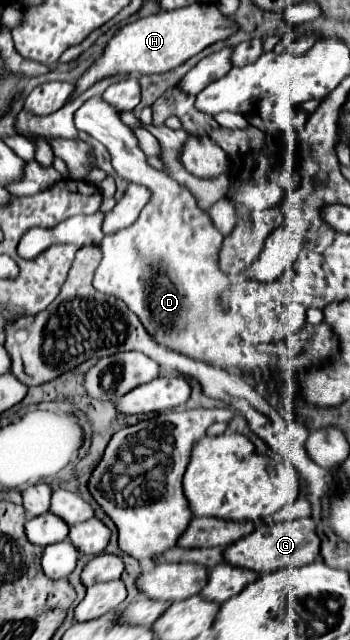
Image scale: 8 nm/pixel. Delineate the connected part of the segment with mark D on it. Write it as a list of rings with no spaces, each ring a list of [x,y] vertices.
[[[100,96],[90,98],[74,114],[74,124],[78,130],[88,132],[92,138],[96,138],[106,146],[106,150],[112,156],[112,166],[120,178],[146,186],[152,194],[148,204],[142,208],[138,220],[130,228],[118,230],[116,234],[108,234],[100,242],[102,262],[94,274],[92,282],[94,288],[106,296],[124,300],[126,306],[140,318],[146,332],[168,350],[176,350],[184,356],[206,362],[210,366],[218,366],[222,370],[238,370],[254,374],[260,384],[268,384],[276,370],[276,360],[270,354],[258,352],[254,346],[246,346],[246,342],[240,338],[240,334],[246,330],[246,320],[240,314],[230,312],[224,304],[224,296],[228,294],[234,282],[218,266],[218,252],[222,248],[224,236],[216,230],[210,216],[198,208],[196,198],[186,186],[178,184],[166,172],[160,172],[148,164],[146,154],[138,146],[138,138],[120,120],[116,108],[108,106]]]

